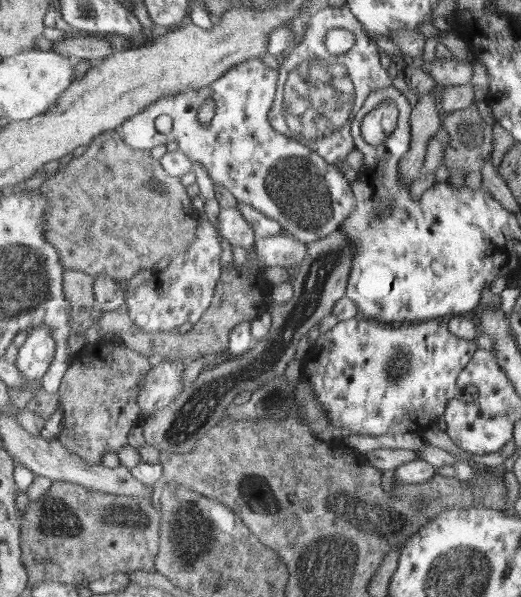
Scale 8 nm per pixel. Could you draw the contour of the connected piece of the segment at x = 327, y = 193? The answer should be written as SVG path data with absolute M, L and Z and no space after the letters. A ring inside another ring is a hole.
M261 59L247 60L231 68L208 87L154 102L145 111L127 120L117 132L127 145L141 151L150 151L156 145L167 145L167 142L177 143L178 148L189 155L193 163L200 162L208 169L208 176L211 176L215 185L223 186L237 198L238 202L255 207L259 212L279 222L287 234L309 245L340 230L354 214L358 205L354 189L351 188L350 174L341 174L334 165L326 161L326 157L315 153L301 141L283 136L271 125L270 111L276 100L279 78L279 70L267 66ZM207 99L215 103L216 111L210 125L204 128L199 124L199 110L207 104ZM163 115L168 115L173 121L172 130L168 134L161 134L157 130L157 118Z

